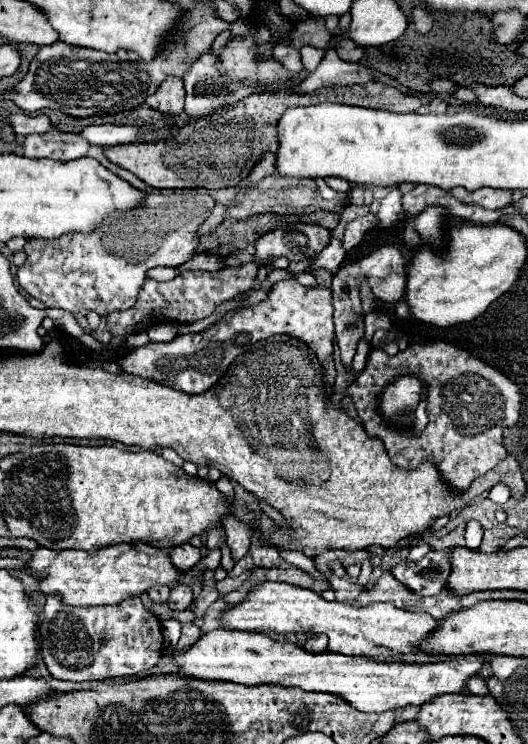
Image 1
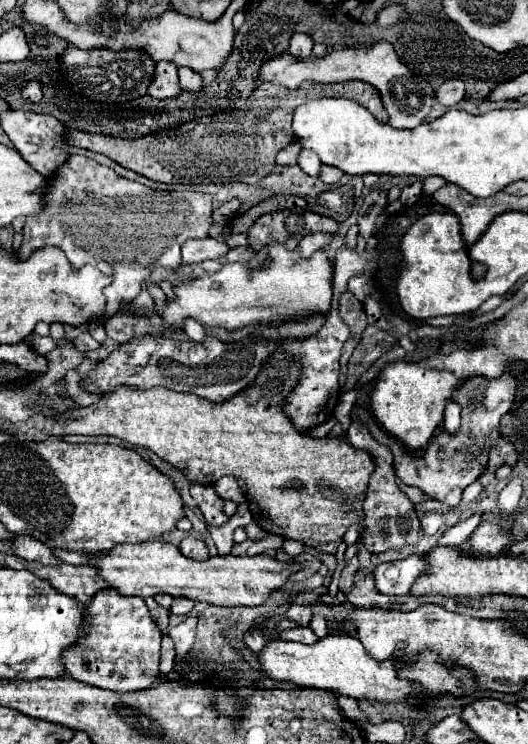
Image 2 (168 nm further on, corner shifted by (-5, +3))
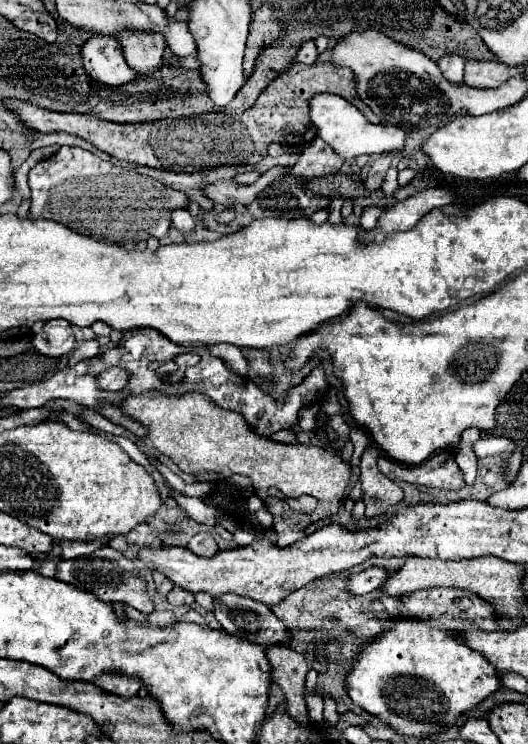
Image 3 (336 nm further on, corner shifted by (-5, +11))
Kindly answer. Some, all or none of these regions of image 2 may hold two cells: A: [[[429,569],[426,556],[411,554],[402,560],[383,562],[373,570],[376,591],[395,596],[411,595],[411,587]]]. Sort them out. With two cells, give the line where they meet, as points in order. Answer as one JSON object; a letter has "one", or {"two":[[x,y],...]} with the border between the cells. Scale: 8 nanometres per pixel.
{"A":"one"}

